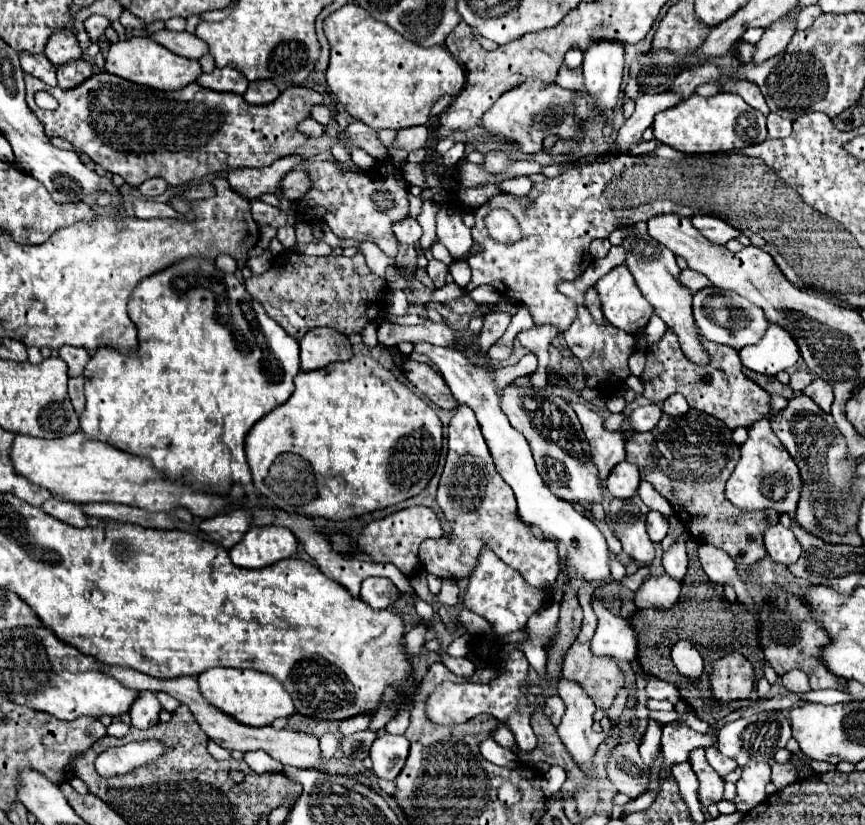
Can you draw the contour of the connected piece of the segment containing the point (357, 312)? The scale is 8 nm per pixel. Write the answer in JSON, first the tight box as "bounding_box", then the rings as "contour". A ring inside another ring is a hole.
{"bounding_box":[246,251,388,339],"contour":[[[288,251],[288,263],[274,263],[266,273],[252,275],[246,279],[246,291],[258,299],[266,313],[282,325],[282,329],[288,335],[294,335],[296,339],[302,339],[310,329],[314,327],[330,327],[342,335],[354,335],[364,329],[364,325],[380,315],[380,311],[386,305],[388,285],[386,279],[374,275],[364,255],[354,257],[342,257],[342,255],[328,255],[328,257],[310,257],[298,251]]]}

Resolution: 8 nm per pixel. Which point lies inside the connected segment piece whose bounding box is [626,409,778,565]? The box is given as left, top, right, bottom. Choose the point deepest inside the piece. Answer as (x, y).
(688, 460)

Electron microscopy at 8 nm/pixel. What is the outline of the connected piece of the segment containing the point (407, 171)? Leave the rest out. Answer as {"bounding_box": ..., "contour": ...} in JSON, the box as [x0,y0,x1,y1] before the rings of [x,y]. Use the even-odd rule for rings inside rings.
{"bounding_box":[402,163,428,191],"contour":[[[406,163],[402,167],[404,171],[404,179],[410,183],[410,185],[418,185],[422,191],[428,189],[426,185],[426,171],[422,169],[422,165],[414,165],[414,163]]]}

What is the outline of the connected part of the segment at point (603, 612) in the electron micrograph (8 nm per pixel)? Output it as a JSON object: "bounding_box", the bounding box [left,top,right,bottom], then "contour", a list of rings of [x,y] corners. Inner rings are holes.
{"bounding_box":[592,599,636,661],"contour":[[[594,599],[592,609],[598,617],[598,629],[592,639],[592,653],[608,655],[616,661],[632,661],[636,657],[636,633],[628,619],[614,615],[602,601]]]}

